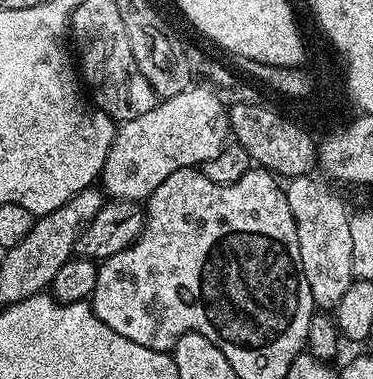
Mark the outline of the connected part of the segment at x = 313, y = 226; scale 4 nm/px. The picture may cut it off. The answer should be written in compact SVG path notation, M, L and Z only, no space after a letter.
M311 175L291 179L285 187L287 204L294 216L298 232L299 259L303 276L310 285L313 305L323 311L331 311L354 281L352 272L353 244L350 235L350 212L343 202L324 184Z

